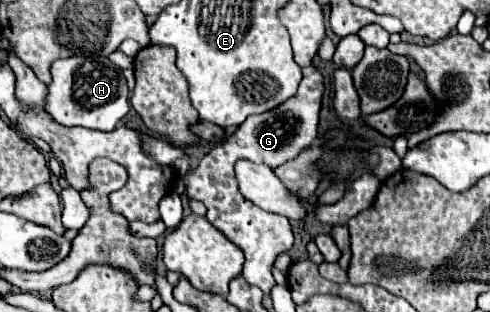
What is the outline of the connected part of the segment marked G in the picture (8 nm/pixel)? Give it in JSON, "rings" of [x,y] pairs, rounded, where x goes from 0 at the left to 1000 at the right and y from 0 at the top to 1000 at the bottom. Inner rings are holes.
{"rings":[[[639,208],[618,218],[616,237],[618,250],[602,308],[586,314],[549,359],[508,372],[492,404],[480,410],[471,436],[463,436],[447,468],[439,468],[398,545],[386,545],[378,558],[382,635],[414,647],[422,660],[422,705],[500,808],[500,853],[492,885],[504,891],[508,910],[529,917],[541,942],[553,936],[553,853],[573,808],[586,808],[594,795],[598,744],[582,692],[537,679],[488,615],[488,590],[480,571],[480,519],[512,513],[520,526],[541,526],[561,545],[565,532],[598,513],[618,474],[635,468],[635,455],[647,442],[651,353],[663,269],[655,234]]]}

